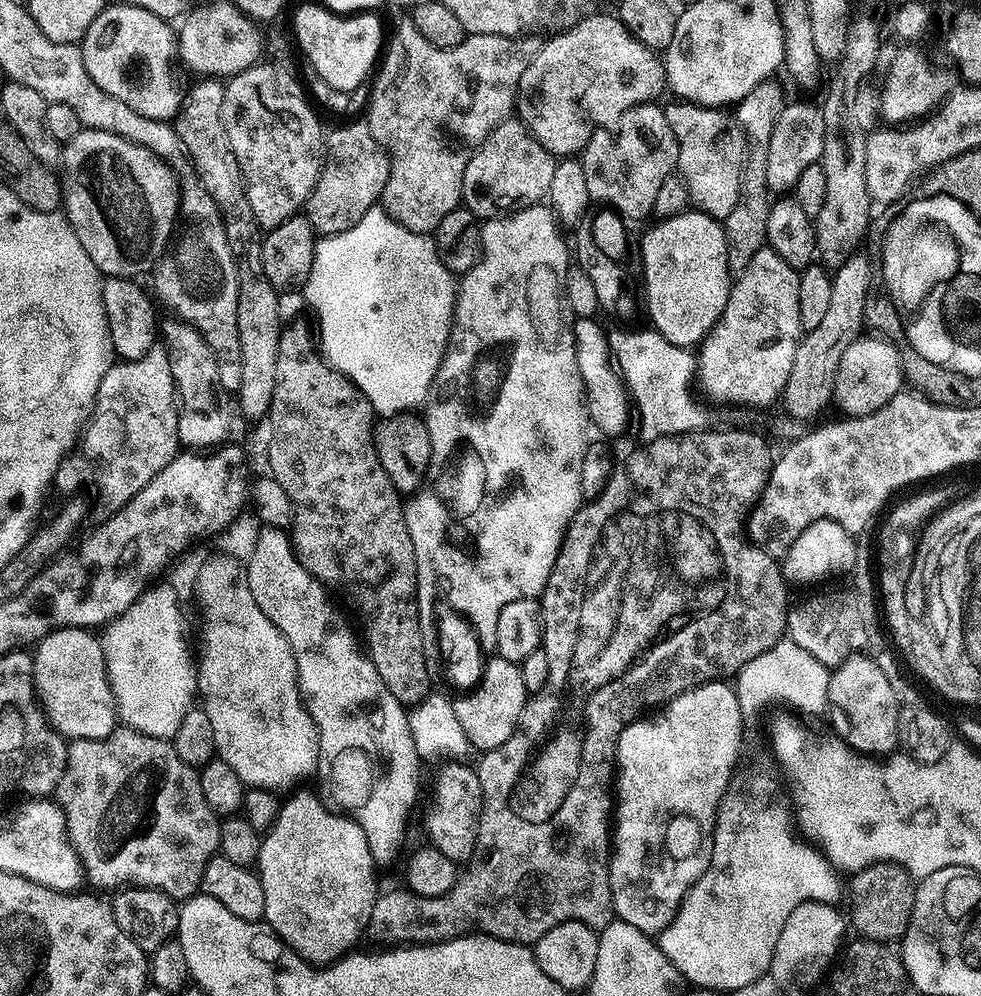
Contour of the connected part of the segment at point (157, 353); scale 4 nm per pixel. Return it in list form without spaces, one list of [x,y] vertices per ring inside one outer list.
[[[157,346],[137,360],[113,363],[111,370],[102,378],[102,386],[98,386],[96,405],[78,441],[78,453],[88,463],[88,472],[100,487],[101,498],[108,503],[107,511],[114,513],[126,506],[126,502],[130,502],[130,498],[134,498],[134,494],[138,494],[146,482],[154,479],[181,448],[178,438],[178,397],[168,361],[168,349]]]

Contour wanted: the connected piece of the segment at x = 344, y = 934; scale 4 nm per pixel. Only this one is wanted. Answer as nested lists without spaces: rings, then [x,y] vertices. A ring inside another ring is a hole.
[[[297,791],[295,793],[297,796],[293,800],[285,799],[281,803],[278,818],[272,823],[267,835],[260,841],[258,875],[262,882],[262,894],[266,902],[264,920],[271,931],[275,932],[289,948],[293,948],[309,964],[313,966],[327,966],[329,964],[335,964],[337,960],[349,955],[359,945],[356,943],[359,942],[360,935],[362,937],[365,935],[368,927],[368,919],[370,918],[370,910],[374,906],[378,895],[378,887],[376,888],[376,872],[378,872],[378,866],[370,854],[370,846],[366,846],[366,834],[362,834],[362,826],[358,826],[353,820],[349,820],[347,816],[342,816],[338,812],[332,812],[330,809],[325,808],[315,791],[299,792]]]

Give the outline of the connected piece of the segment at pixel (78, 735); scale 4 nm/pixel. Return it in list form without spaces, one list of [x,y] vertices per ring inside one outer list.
[[[59,628],[54,630],[49,636],[43,636],[39,644],[35,645],[32,656],[32,682],[36,691],[37,701],[48,721],[61,736],[72,740],[103,740],[118,727],[118,717],[116,714],[116,700],[112,697],[112,688],[108,685],[108,672],[104,669],[104,651],[100,646],[100,641],[87,628]]]

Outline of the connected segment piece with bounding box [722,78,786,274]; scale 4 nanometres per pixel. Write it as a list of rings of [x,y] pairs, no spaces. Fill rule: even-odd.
[[[769,78],[754,86],[754,90],[750,90],[750,94],[746,94],[746,98],[742,98],[734,108],[734,119],[744,131],[746,159],[738,202],[722,221],[728,243],[728,270],[732,274],[746,270],[750,258],[754,258],[754,254],[758,254],[758,250],[766,244],[766,218],[770,218],[774,203],[766,182],[766,154],[770,154],[770,134],[774,134],[774,122],[778,122],[778,114],[782,114],[785,103],[783,86],[776,78]]]

